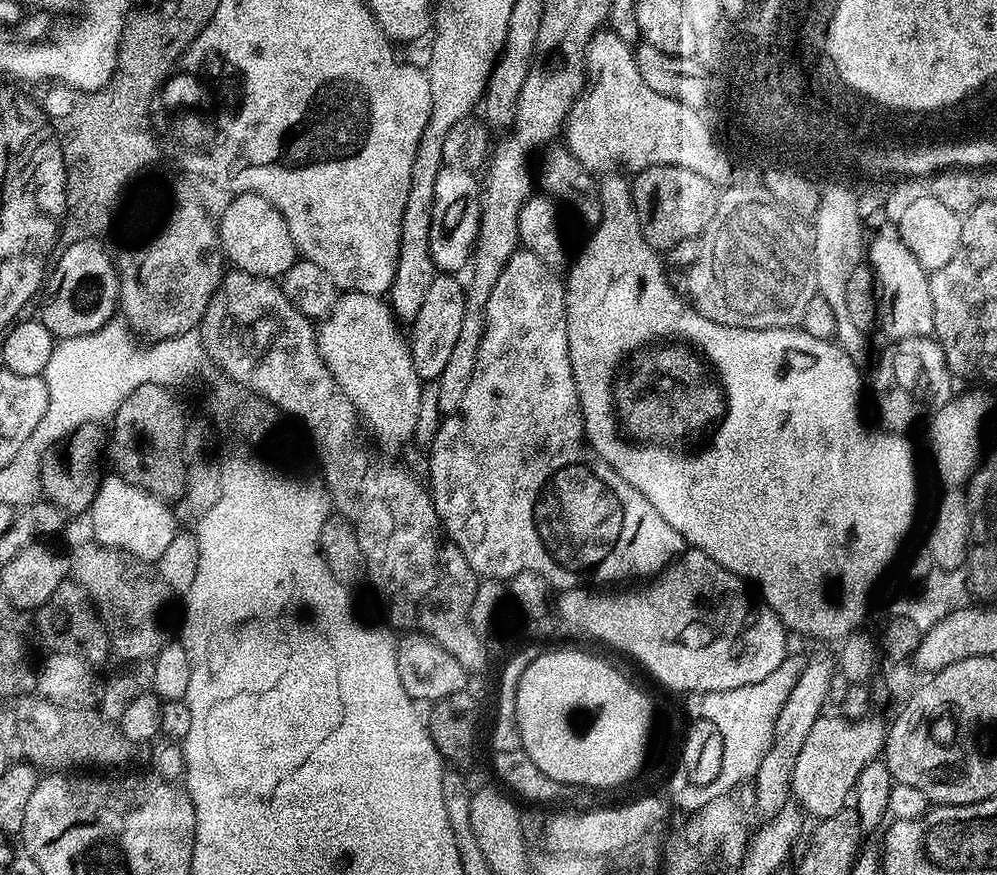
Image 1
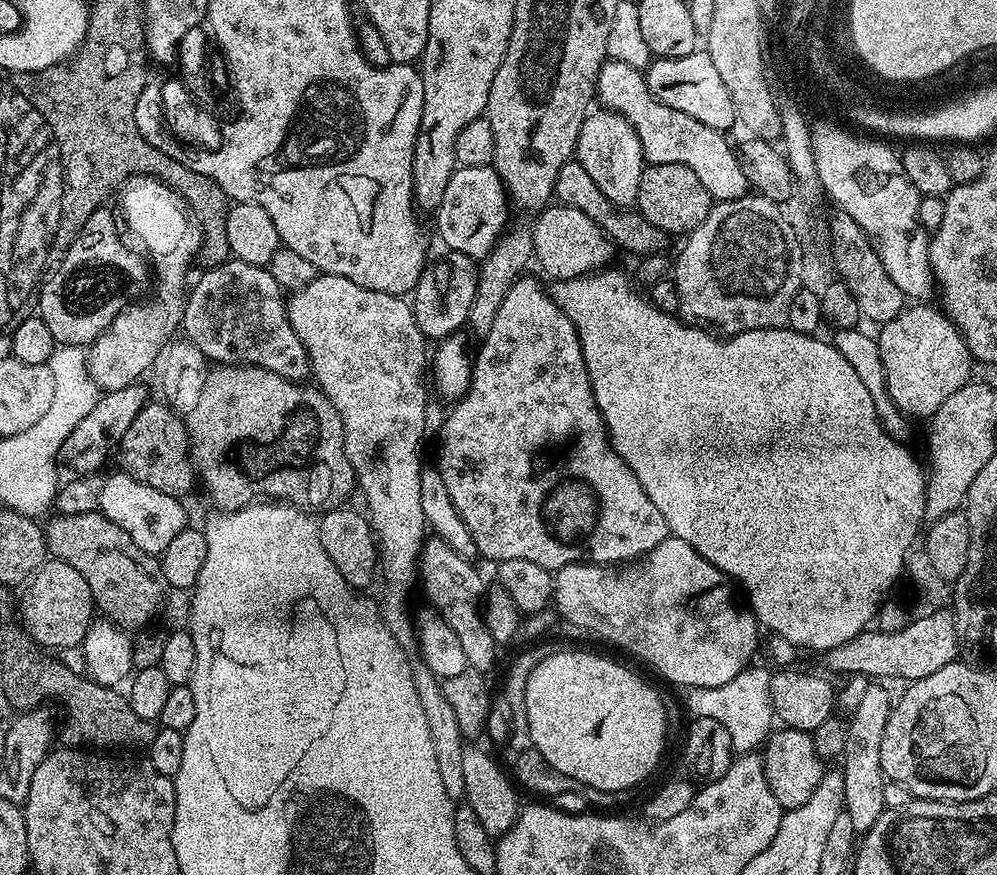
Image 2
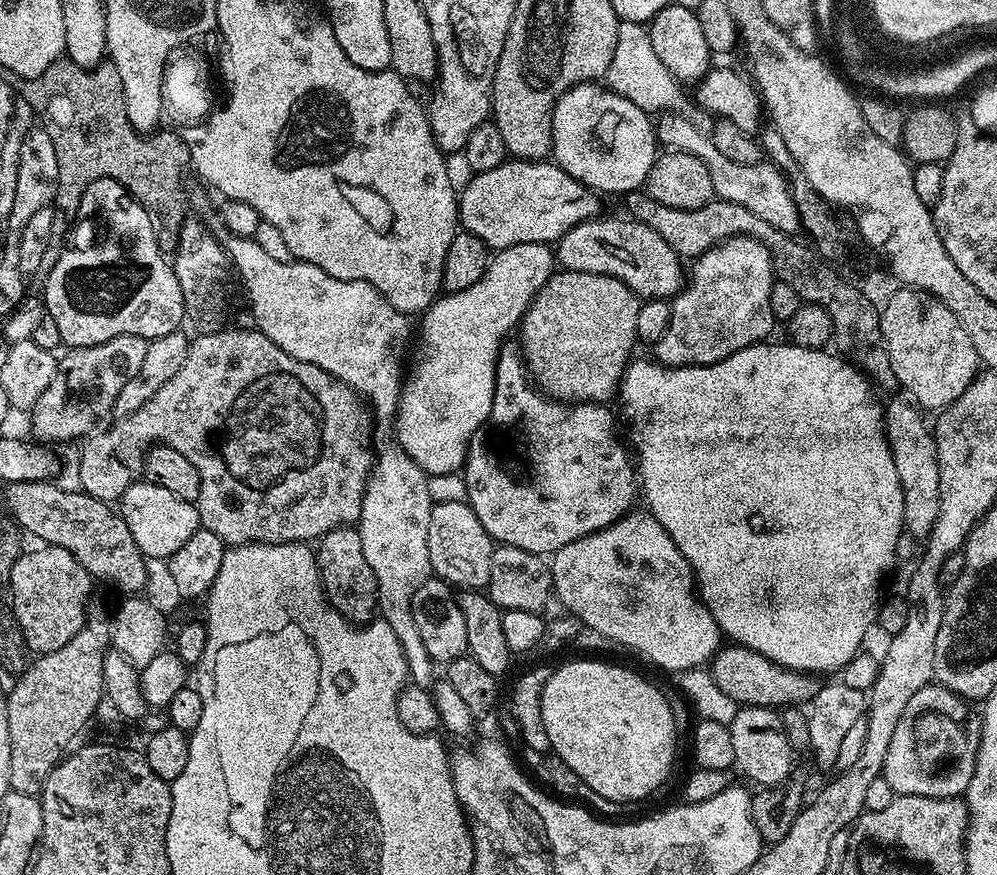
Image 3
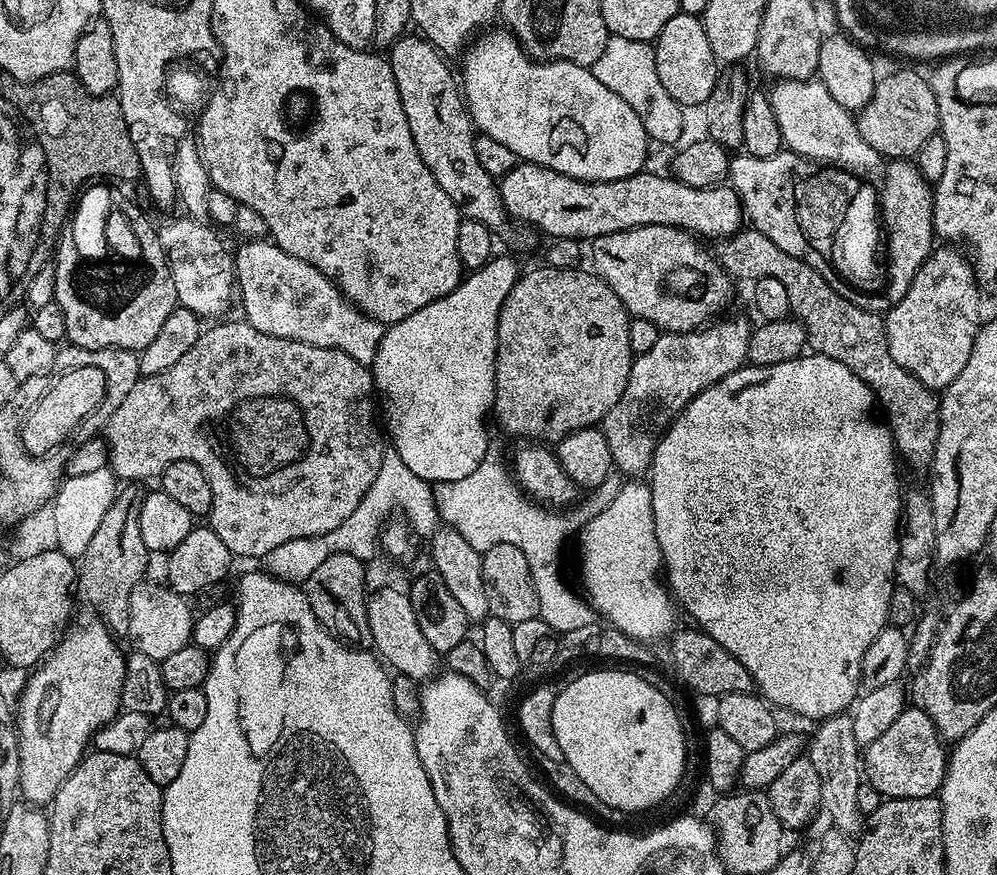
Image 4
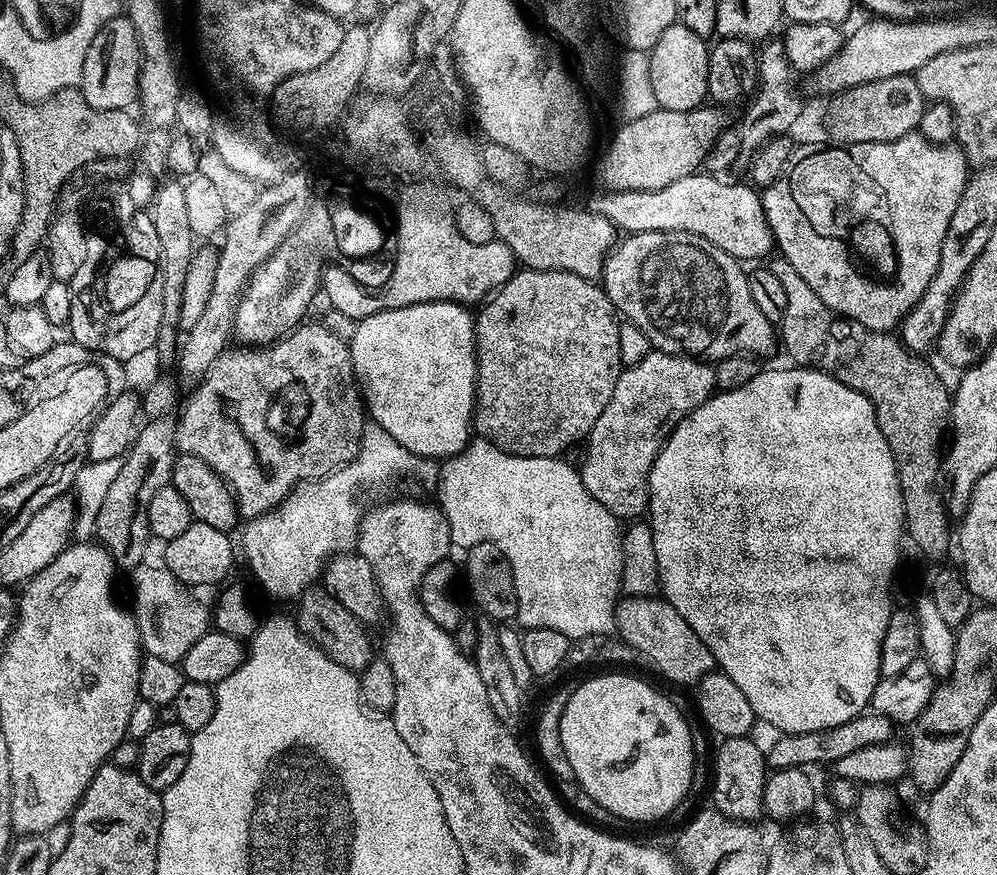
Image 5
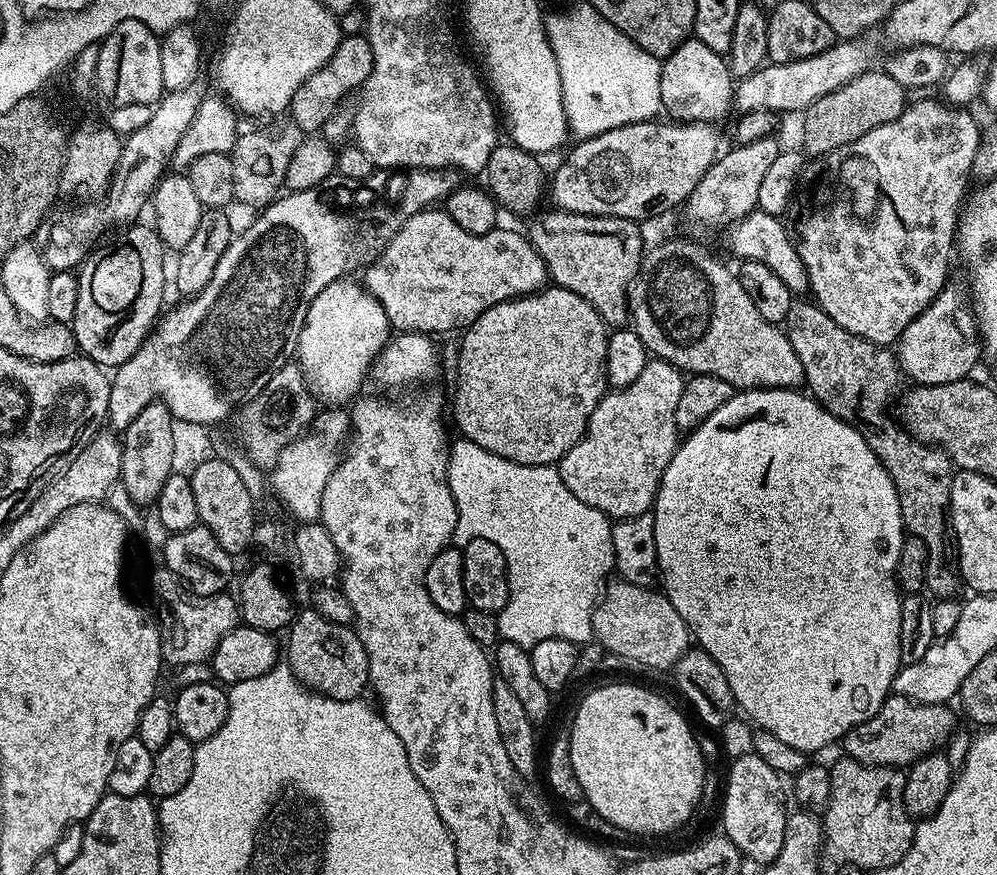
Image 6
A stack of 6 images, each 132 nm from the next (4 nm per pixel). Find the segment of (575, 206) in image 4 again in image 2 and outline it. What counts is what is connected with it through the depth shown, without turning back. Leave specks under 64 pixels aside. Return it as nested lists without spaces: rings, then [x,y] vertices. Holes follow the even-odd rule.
[[[457,167],[442,194],[442,202],[434,213],[436,232],[445,244],[443,247],[449,252],[466,254],[477,262],[483,261],[484,257],[492,253],[492,245],[505,231],[508,204],[510,205],[509,197],[495,167]]]

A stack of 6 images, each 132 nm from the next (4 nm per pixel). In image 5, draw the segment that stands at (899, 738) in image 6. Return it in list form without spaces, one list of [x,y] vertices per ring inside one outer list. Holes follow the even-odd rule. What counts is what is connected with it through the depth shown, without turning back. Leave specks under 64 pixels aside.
[[[868,710],[859,716],[850,718],[850,722],[842,722],[842,726],[830,726],[826,730],[814,730],[806,734],[785,732],[777,735],[772,749],[767,749],[766,764],[769,769],[801,768],[811,769],[811,764],[828,764],[835,766],[838,758],[846,758],[854,750],[862,750],[864,746],[886,744],[893,739],[894,725],[885,716]]]

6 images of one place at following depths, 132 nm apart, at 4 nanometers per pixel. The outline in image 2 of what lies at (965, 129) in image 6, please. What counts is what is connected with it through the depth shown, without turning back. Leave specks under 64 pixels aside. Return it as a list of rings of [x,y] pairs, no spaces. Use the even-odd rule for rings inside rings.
[[[611,58],[605,60],[598,74],[596,96],[605,109],[621,112],[632,123],[638,138],[642,142],[644,158],[648,164],[685,164],[694,170],[698,182],[706,186],[713,201],[737,200],[742,198],[750,188],[744,175],[737,149],[728,145],[728,140],[719,128],[711,128],[682,110],[674,110],[653,96],[648,89],[647,79],[641,69],[626,66]]]

